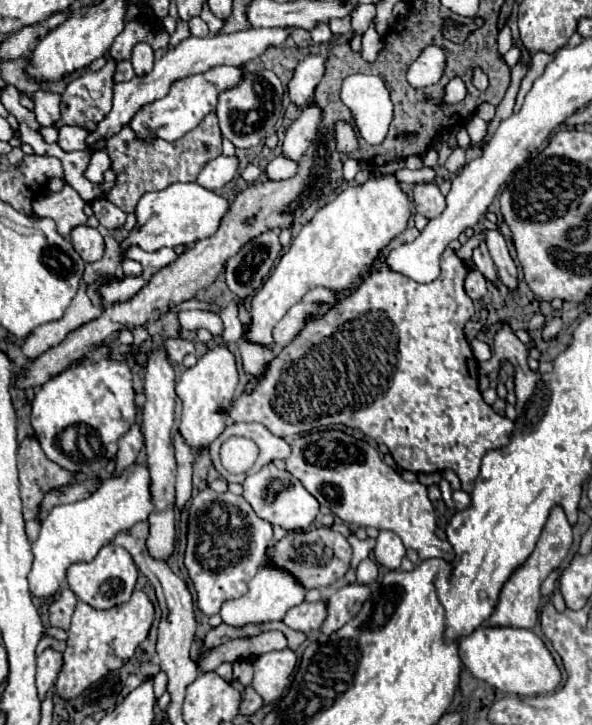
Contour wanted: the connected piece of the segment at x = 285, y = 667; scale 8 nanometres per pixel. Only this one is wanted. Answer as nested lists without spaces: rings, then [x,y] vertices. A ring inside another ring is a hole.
[[[289,648],[279,652],[267,652],[253,660],[255,678],[251,686],[265,704],[273,704],[282,697],[289,684],[289,676],[295,670],[295,664],[297,656]]]

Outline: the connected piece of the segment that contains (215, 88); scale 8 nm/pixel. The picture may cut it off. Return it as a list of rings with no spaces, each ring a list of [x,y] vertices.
[[[215,66],[215,68],[211,68],[203,74],[195,74],[195,76],[183,78],[183,80],[177,80],[171,86],[171,92],[165,98],[143,106],[133,116],[129,126],[137,134],[139,140],[161,138],[161,140],[167,140],[167,142],[175,142],[181,136],[185,136],[189,130],[193,130],[209,112],[213,112],[219,92],[223,92],[223,88],[231,88],[231,86],[239,84],[241,76],[243,76],[243,72],[239,68]]]

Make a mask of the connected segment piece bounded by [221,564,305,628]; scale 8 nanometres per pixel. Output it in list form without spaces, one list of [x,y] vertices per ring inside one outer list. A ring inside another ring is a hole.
[[[263,564],[263,566],[259,566],[259,572],[255,574],[255,578],[249,584],[249,594],[245,594],[237,600],[227,600],[221,608],[221,612],[225,612],[225,624],[229,624],[233,628],[243,628],[247,624],[283,620],[285,614],[293,606],[299,606],[303,602],[303,598],[305,598],[305,590],[303,590],[303,586],[297,584],[297,580],[291,574],[279,572],[277,568]]]

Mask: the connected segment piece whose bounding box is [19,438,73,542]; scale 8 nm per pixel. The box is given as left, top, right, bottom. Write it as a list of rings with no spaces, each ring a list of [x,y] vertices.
[[[25,438],[19,446],[19,480],[21,480],[21,500],[23,500],[23,518],[29,542],[37,540],[39,522],[37,508],[45,492],[71,484],[73,474],[59,468],[45,458],[41,446],[33,438]]]

